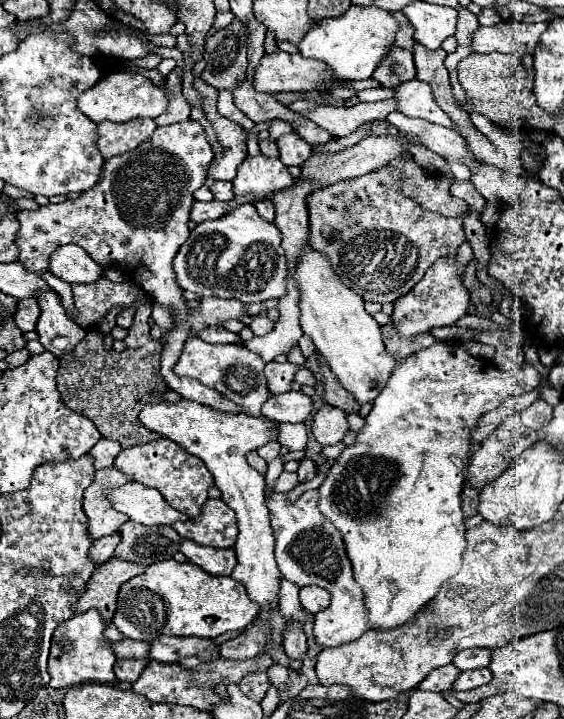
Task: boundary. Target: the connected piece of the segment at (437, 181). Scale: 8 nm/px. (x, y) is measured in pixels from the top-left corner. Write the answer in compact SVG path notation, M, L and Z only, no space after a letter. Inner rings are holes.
M395 159L389 165L403 171L405 179L401 191L409 197L415 197L415 201L419 201L423 209L437 211L447 217L457 217L465 213L467 203L449 193L451 181L447 177L431 177L411 159Z

